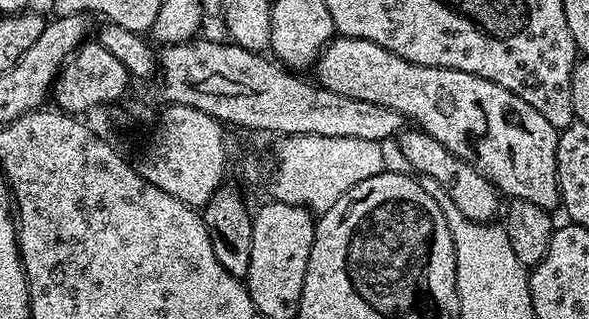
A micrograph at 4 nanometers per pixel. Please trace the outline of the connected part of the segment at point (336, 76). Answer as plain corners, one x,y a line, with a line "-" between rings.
338,36
323,48
316,61
318,68
317,83
332,90
336,94
344,94
344,98
360,98
360,102
376,102
376,106
388,106
388,110
396,110
407,121
413,122
423,132
427,132
440,146
444,146
452,154
466,158
470,152
470,112
482,112
482,120
486,125
482,128
482,137
474,148
473,159
476,167
503,197
533,202
547,210
559,207
562,192
558,188
558,149
559,129
524,102
512,90
504,90
496,82
488,78
480,78
476,74
468,74
464,70
448,70
436,66
420,66
416,62
408,62
392,50
384,50
384,46
376,46
376,42
368,42
360,38

